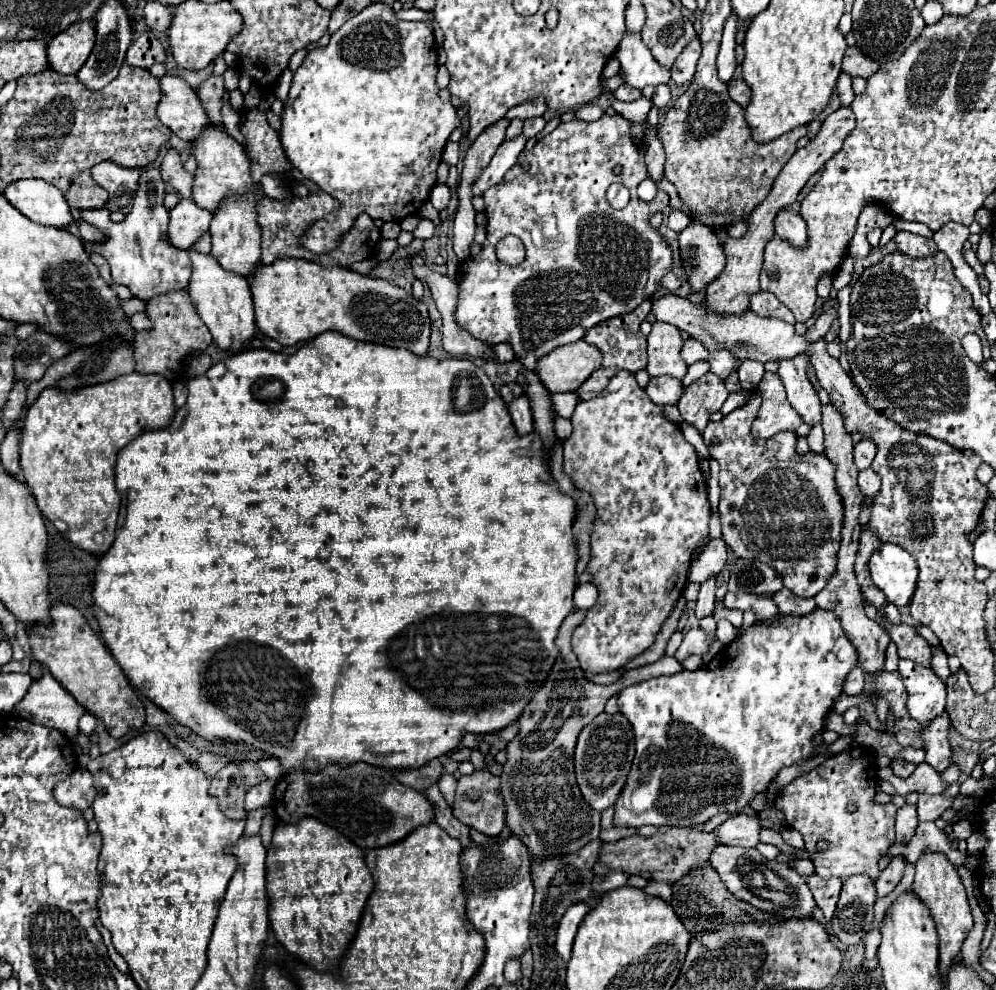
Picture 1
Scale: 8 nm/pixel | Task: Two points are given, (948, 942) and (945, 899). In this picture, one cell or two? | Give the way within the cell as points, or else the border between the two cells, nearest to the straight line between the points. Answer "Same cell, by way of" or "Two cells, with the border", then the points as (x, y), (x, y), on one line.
Same cell, by way of (958, 917)

